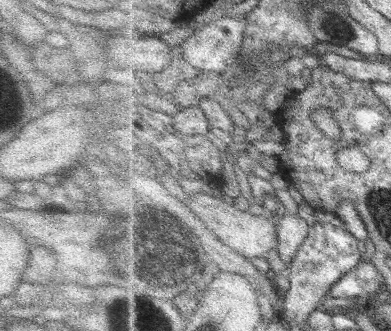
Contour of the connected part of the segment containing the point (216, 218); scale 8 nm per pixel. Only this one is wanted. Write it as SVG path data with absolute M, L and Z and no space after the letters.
M211 194L190 195L189 207L201 215L203 221L209 223L209 227L225 239L225 245L229 245L231 249L237 250L245 257L264 257L267 258L268 253L276 250L279 246L279 225L280 216L265 217L265 215L253 215L253 213L239 211L235 205L225 203L223 199L216 199Z

